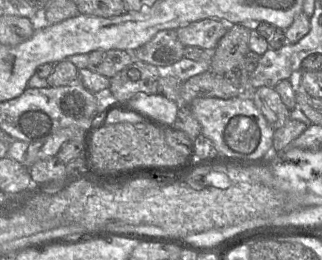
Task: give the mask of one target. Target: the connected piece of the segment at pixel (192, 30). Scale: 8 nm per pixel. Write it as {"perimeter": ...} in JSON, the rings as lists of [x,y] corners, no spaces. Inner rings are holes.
{"perimeter":[[[204,19],[176,30],[179,41],[185,46],[196,46],[213,51],[227,33],[229,24],[218,19]]]}

